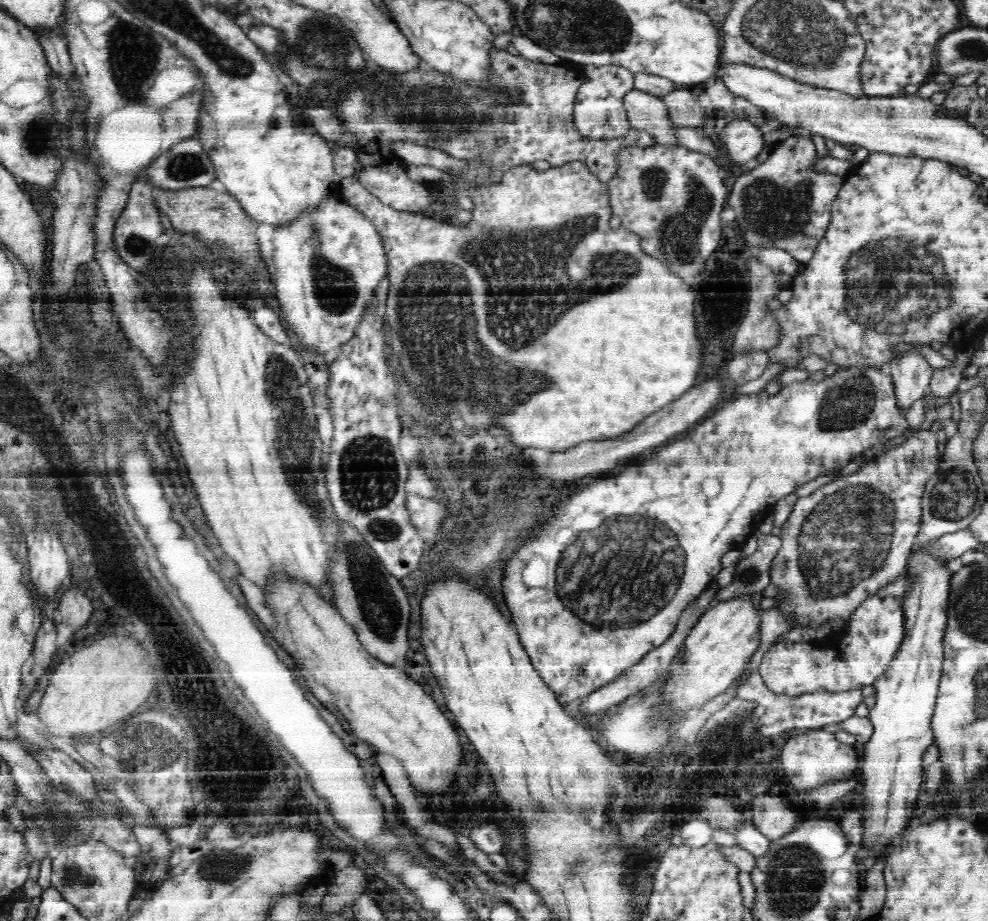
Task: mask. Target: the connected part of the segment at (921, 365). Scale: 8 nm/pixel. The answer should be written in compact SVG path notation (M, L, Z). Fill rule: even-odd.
M918 352L901 353L889 360L887 370L895 380L895 392L899 409L904 417L912 404L929 391L933 368Z

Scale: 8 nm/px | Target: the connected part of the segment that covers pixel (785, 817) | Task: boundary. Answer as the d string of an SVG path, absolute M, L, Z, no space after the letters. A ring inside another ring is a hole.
M762 796L750 805L752 824L771 841L788 834L796 825L796 814L778 796Z

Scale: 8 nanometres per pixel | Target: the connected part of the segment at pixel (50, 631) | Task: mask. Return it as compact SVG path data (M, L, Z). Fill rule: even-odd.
M48 620L41 623L39 628L35 645L32 651L34 662L30 670L30 676L35 681L33 685L30 685L26 692L27 696L24 696L24 703L27 701L30 692L34 690L37 683L42 679L46 679L50 670L50 662L52 662L52 656L56 653L56 622L54 620Z

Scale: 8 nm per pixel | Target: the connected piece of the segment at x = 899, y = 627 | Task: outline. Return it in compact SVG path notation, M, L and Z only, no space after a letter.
M910 565L904 573L901 573L895 581L889 582L880 588L878 592L870 595L852 613L847 622L848 632L840 640L838 647L827 648L816 642L792 642L780 641L774 643L763 654L759 665L759 673L766 683L766 687L776 694L787 694L788 696L802 696L810 692L848 692L854 688L862 689L864 686L872 685L887 671L888 664L895 659L899 648L906 638L906 598L914 590L914 575L910 572Z

